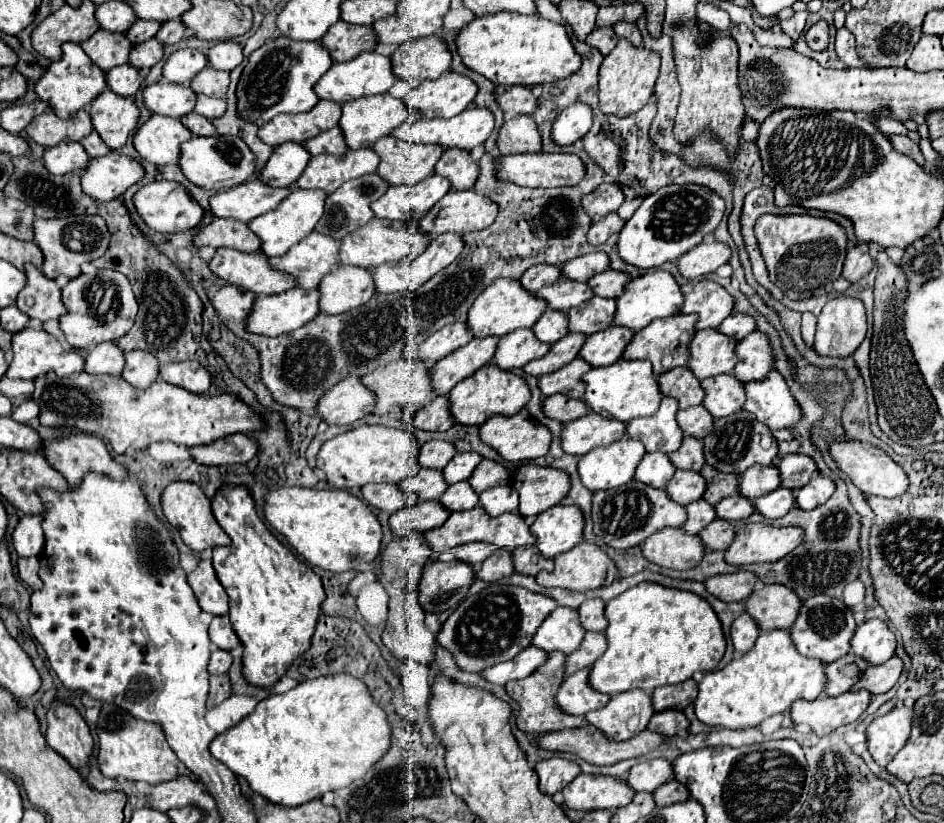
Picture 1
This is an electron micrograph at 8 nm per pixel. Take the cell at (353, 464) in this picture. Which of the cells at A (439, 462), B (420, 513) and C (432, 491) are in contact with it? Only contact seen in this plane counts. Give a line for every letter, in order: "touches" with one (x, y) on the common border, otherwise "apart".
A: touches (417, 456)
B: apart
C: touches (409, 476)

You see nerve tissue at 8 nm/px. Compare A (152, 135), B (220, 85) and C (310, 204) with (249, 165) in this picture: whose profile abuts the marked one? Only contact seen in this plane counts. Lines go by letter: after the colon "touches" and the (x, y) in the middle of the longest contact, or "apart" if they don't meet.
A: touches (180, 147)
B: apart
C: apart

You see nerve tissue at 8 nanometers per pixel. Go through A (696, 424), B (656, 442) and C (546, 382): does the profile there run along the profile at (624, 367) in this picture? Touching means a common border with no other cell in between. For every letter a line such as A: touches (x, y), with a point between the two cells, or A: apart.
A: apart
B: touches (647, 415)
C: touches (584, 381)

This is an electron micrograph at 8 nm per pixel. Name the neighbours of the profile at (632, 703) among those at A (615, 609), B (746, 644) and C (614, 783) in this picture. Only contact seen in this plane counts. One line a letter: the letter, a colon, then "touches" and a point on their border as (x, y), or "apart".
A: touches (633, 689)
B: apart
C: apart

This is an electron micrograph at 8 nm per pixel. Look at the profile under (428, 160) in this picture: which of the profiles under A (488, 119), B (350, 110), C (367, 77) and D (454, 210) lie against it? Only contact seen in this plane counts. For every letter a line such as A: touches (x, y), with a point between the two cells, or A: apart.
A: touches (417, 143)
B: touches (378, 139)
C: apart
D: apart

